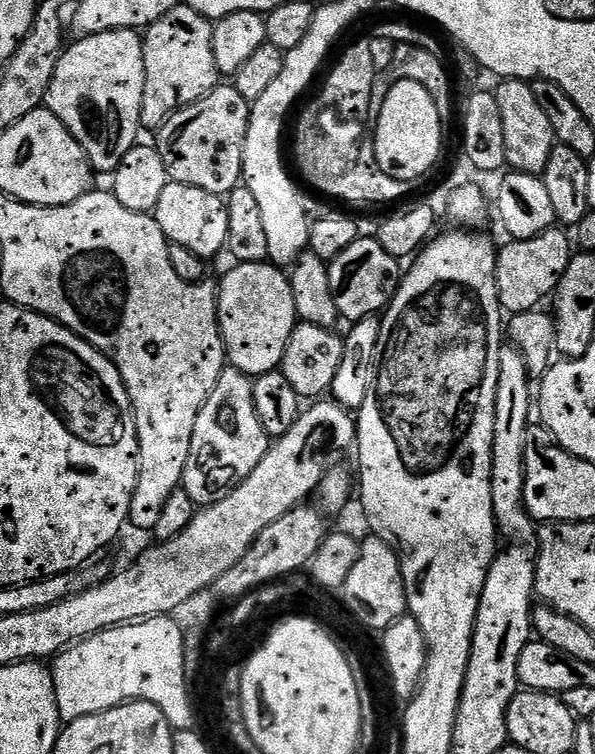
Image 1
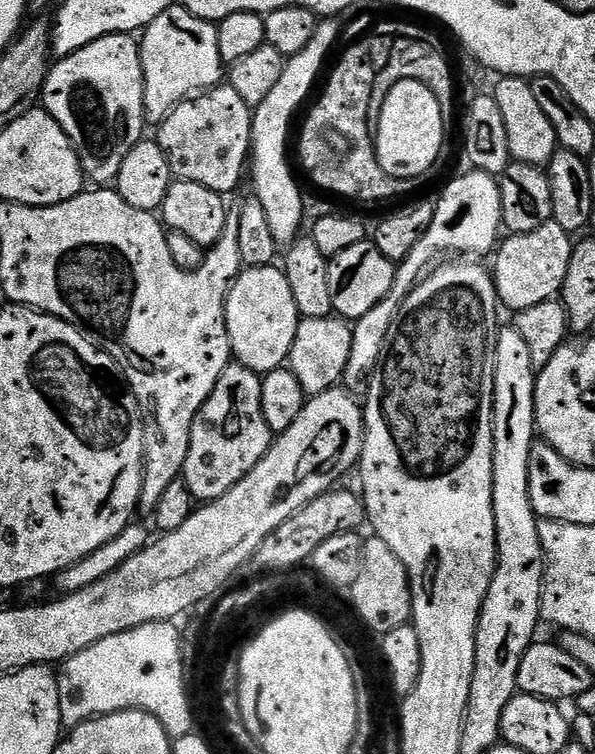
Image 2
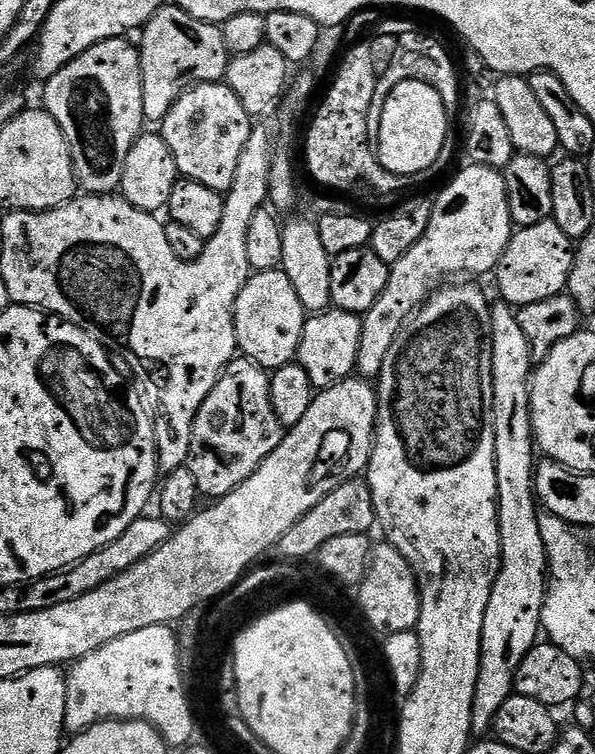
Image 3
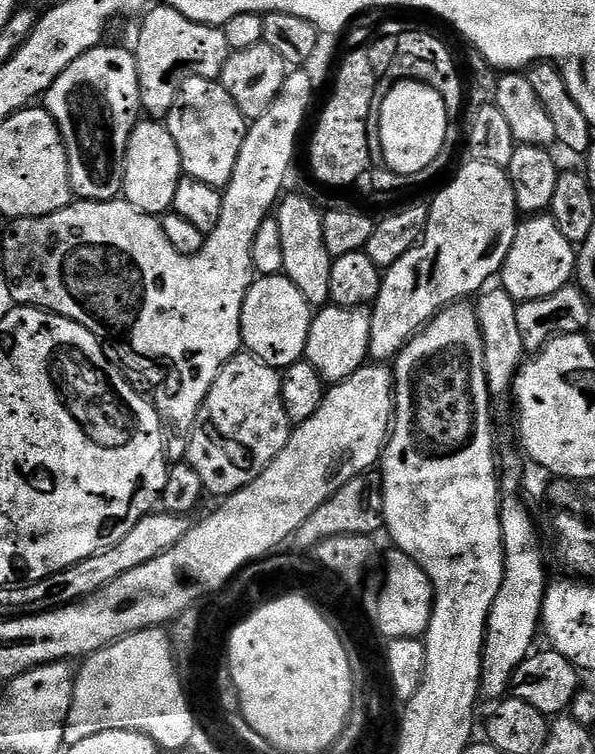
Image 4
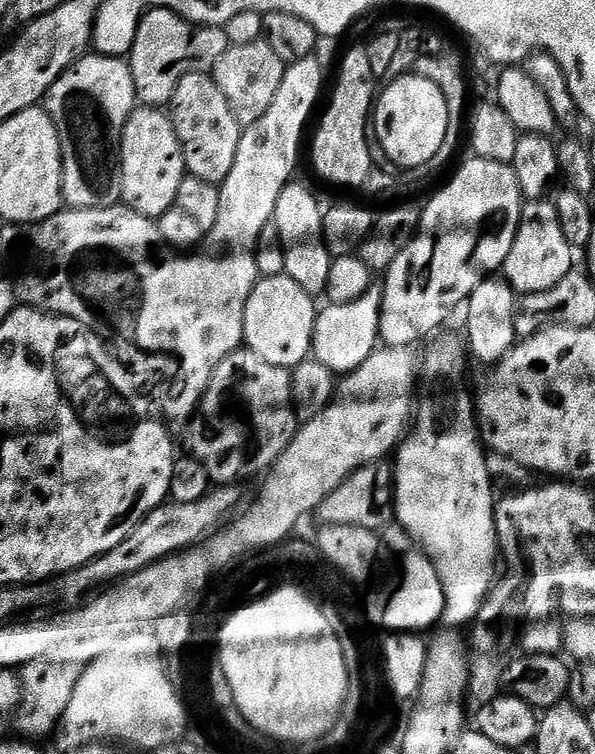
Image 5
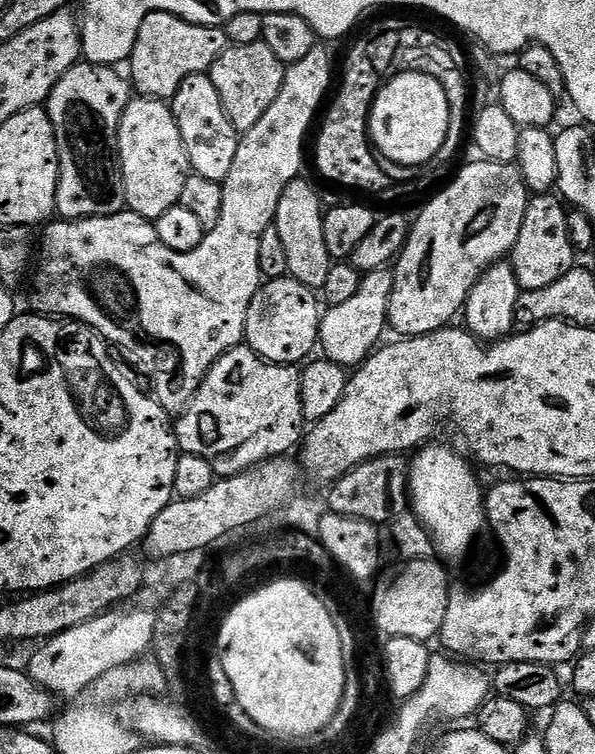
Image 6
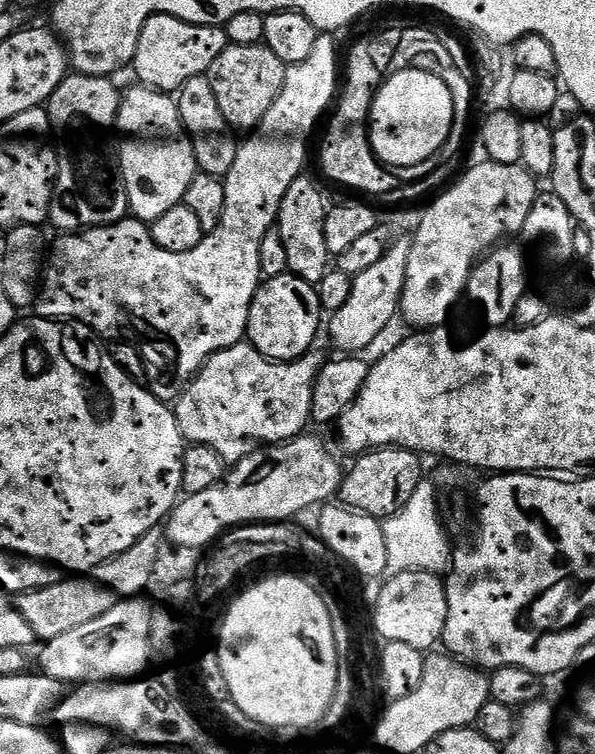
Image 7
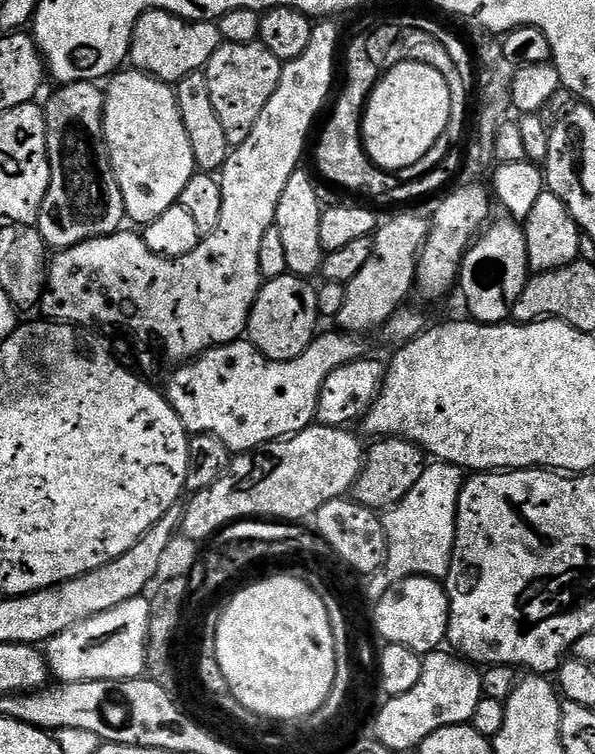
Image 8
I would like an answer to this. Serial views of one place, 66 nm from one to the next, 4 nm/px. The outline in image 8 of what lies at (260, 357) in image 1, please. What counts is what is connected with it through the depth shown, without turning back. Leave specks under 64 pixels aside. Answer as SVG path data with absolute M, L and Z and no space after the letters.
M285 274L273 280L264 280L260 285L260 292L252 311L248 313L247 339L253 344L267 360L293 360L298 358L310 346L310 342L316 339L318 327L316 323L322 320L318 310L318 298L316 288L305 277Z

